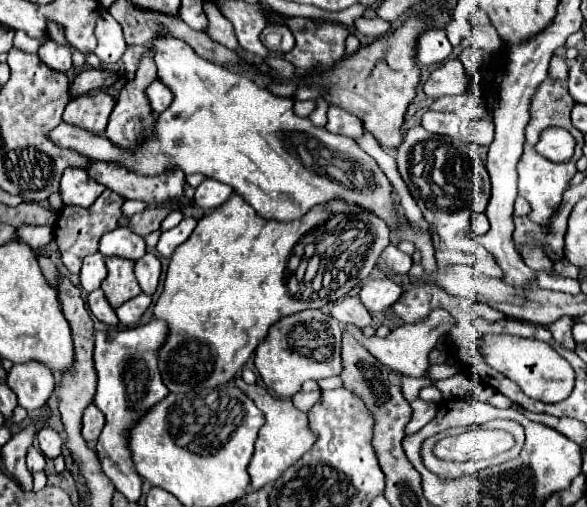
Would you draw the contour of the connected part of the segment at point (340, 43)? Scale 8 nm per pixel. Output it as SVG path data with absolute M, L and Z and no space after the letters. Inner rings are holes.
M284 16L284 22L294 34L296 46L290 52L278 56L296 68L310 70L316 66L332 66L344 56L344 40L348 36L348 30L342 24L290 16Z

